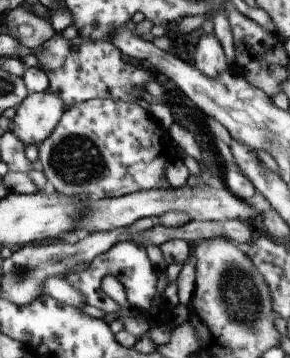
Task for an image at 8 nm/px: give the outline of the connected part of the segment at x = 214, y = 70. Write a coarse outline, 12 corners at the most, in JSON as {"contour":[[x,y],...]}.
{"contour":[[214,33],[202,34],[194,65],[209,78],[231,70]]}

